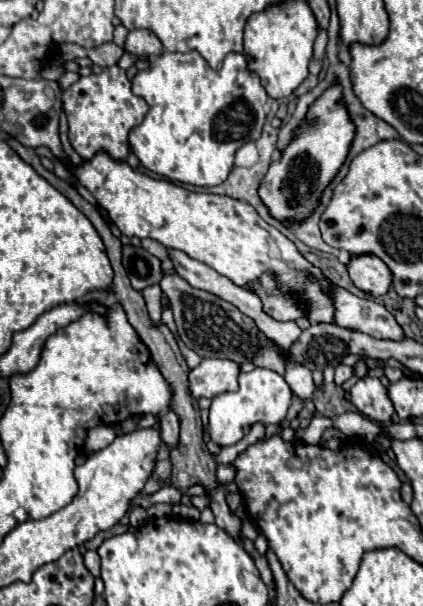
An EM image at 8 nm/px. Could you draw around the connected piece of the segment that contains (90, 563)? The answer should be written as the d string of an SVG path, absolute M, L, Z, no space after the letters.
M86 551L84 553L84 563L88 567L88 571L94 575L94 577L100 577L100 557L96 551Z

